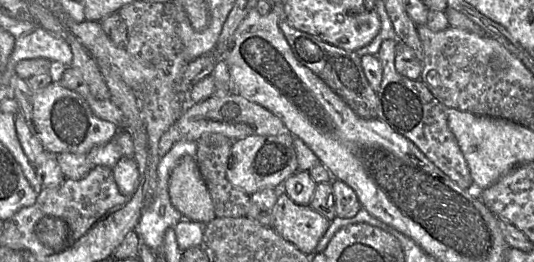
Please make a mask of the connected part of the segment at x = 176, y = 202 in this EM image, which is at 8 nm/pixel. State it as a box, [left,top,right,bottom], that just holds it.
[168,156,216,224]

